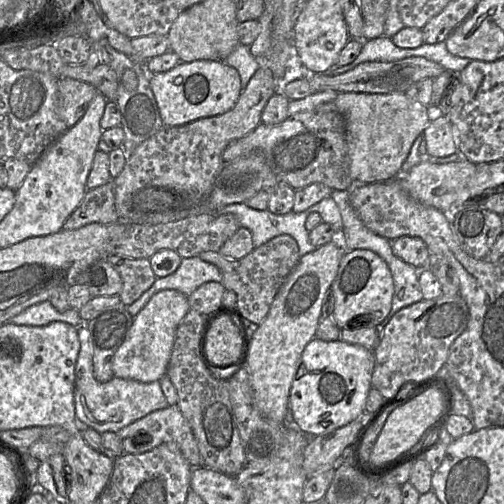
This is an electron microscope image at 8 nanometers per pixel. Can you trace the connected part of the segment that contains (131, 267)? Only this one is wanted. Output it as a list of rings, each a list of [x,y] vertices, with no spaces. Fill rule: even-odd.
[[[109,255],[106,259],[119,273],[123,288],[119,294],[121,302],[129,306],[138,300],[156,281],[150,260]]]

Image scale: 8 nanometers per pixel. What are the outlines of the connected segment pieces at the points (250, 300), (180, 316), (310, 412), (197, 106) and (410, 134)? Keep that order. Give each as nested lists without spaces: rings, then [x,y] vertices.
[[[288,234],[272,238],[241,259],[230,260],[213,251],[202,252],[198,257],[219,268],[223,275],[222,285],[235,292],[237,296],[236,307],[246,320],[257,325],[260,325],[267,317],[277,293],[300,260],[298,244]]]
[[[176,290],[157,292],[134,317],[132,326],[113,359],[114,377],[142,383],[160,381],[167,374],[176,331],[190,311],[188,297]]]
[[[312,339],[302,353],[289,396],[289,409],[300,430],[306,435],[326,435],[362,415],[372,388],[374,365],[373,351],[363,346]]]
[[[217,60],[179,62],[167,72],[149,74],[149,81],[165,126],[180,126],[221,115],[236,105],[242,92],[238,71]]]
[[[340,92],[333,101],[346,126],[350,175],[354,183],[371,184],[400,174],[415,139],[433,119],[433,108],[413,101],[405,93]]]

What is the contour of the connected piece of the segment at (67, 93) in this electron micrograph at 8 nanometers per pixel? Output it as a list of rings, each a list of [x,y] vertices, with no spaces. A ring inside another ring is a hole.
[[[59,77],[57,91],[57,113],[68,128],[83,117],[90,102],[98,93],[93,85],[67,77]]]

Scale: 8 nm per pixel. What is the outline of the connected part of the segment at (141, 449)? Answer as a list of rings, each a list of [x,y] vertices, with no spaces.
[[[176,405],[154,411],[122,428],[117,434],[122,440],[124,453],[143,454],[160,444],[172,442],[177,446],[181,455],[189,462],[192,468],[205,468],[203,467],[203,458],[192,429]]]

